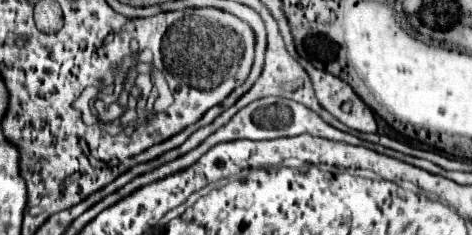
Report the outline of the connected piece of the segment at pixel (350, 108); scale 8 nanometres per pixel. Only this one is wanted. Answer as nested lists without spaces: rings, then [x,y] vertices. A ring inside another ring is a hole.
[[[304,61],[302,65],[312,79],[320,105],[326,111],[330,111],[336,119],[340,119],[350,129],[362,133],[376,133],[376,119],[372,109],[354,93],[354,89],[346,81],[334,77],[332,73],[316,69],[308,61]]]

